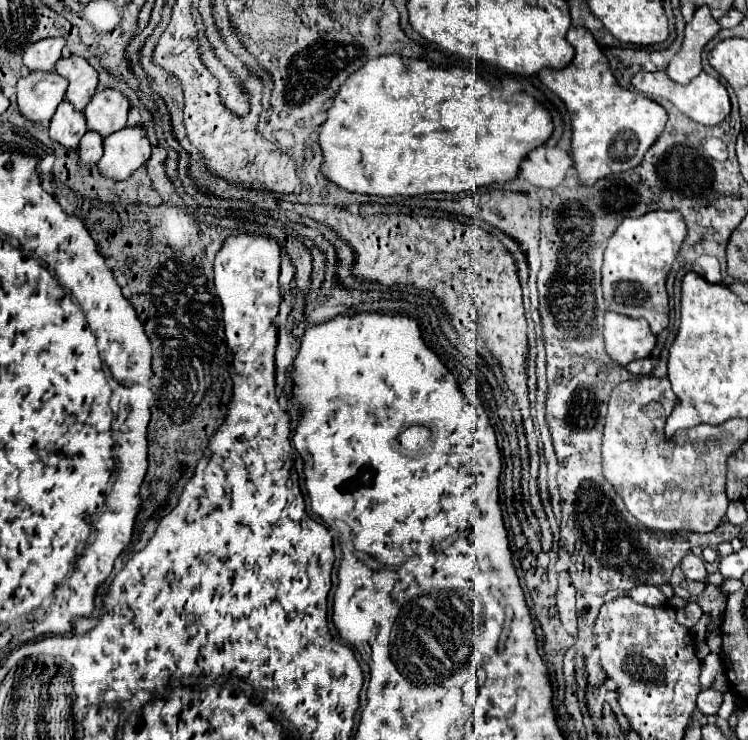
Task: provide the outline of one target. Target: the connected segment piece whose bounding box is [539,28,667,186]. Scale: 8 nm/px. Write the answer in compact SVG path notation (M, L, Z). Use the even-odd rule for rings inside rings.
M571 28L567 40L575 48L573 62L563 70L541 70L539 80L563 100L569 112L573 130L573 166L577 170L579 182L583 186L591 186L613 172L631 170L639 166L643 154L661 136L667 124L667 112L657 102L645 98L643 94L623 90L615 82L609 70L609 62L593 40L593 36L589 34L589 30Z

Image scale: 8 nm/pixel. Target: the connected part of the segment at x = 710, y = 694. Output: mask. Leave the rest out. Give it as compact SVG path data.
M701 690L699 698L697 698L697 708L701 714L717 714L721 706L721 694L715 690Z

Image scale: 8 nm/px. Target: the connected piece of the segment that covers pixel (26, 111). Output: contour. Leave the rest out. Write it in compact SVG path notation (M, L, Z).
M29 72L17 82L17 104L23 118L49 122L63 102L67 80L57 72Z

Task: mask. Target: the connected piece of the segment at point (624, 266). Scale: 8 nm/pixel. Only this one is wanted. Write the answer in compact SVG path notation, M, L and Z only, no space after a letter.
M653 210L641 218L625 218L609 238L603 256L601 288L607 310L629 318L645 318L651 332L659 334L669 324L665 278L685 234L687 226L677 210Z

